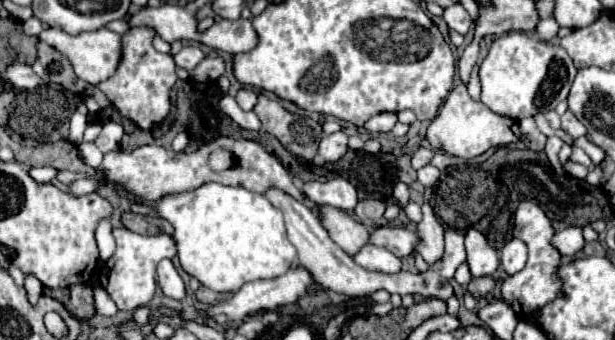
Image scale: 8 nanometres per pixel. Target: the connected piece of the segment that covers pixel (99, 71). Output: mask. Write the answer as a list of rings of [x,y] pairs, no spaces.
[[[45,28],[39,34],[39,40],[43,40],[51,48],[57,48],[63,56],[67,56],[69,62],[73,64],[75,74],[89,84],[97,84],[101,80],[107,80],[115,72],[119,56],[121,56],[121,34],[115,34],[107,28],[99,28],[93,32],[81,32],[77,36],[71,36],[59,28]]]

